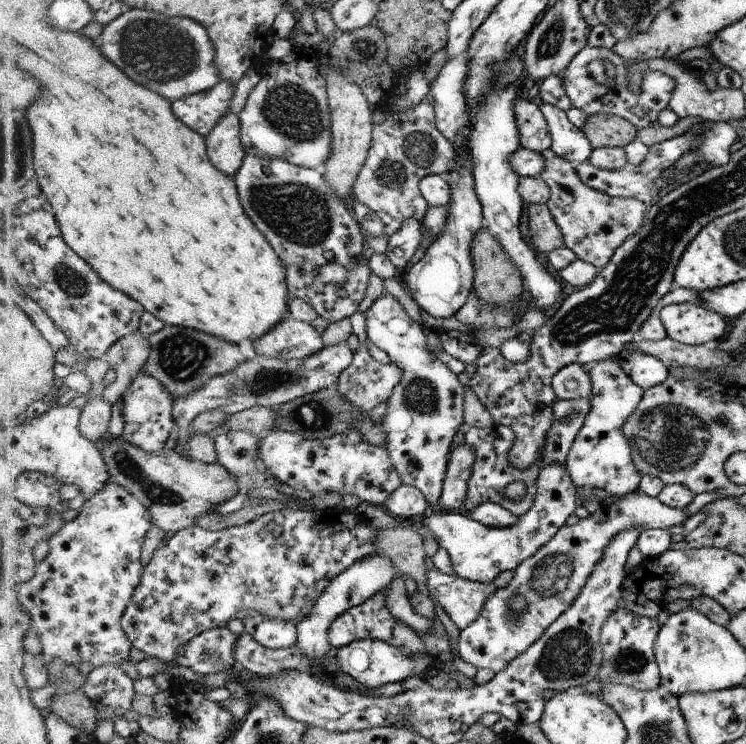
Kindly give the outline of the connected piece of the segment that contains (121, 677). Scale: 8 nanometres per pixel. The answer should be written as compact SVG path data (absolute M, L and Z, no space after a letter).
M111 664L94 669L88 676L84 691L98 705L110 706L113 709L119 708L122 712L132 710L134 698L136 698L136 681L128 674L126 665Z

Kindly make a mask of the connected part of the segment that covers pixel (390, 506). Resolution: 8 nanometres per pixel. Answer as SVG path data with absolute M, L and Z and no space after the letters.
M402 483L400 488L392 492L383 509L402 521L412 521L425 515L424 512L428 508L427 498L419 488Z

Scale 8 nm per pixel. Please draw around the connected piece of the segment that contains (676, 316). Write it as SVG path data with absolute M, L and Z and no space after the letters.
M694 303L669 304L660 310L658 317L667 337L682 344L712 345L726 332L726 322L720 313Z

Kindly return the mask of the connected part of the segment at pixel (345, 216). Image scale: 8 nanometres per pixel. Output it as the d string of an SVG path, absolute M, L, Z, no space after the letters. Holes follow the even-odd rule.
M248 155L235 177L248 216L283 260L290 297L310 304L317 316L328 320L329 324L357 312L370 278L370 268L362 258L364 236L359 221L352 218L342 198L326 184L322 171L296 166L286 160ZM328 250L334 254L334 261L352 273L351 281L342 286L332 286L315 278L317 267L327 262L324 252Z

